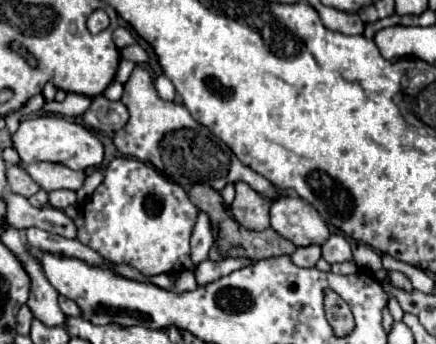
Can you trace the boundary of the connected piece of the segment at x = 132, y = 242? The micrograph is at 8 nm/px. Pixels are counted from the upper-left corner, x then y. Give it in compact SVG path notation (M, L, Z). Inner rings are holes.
M117 156L107 166L101 186L81 206L79 216L73 222L77 226L77 240L93 248L109 264L113 266L127 264L137 272L141 272L143 276L157 276L157 274L177 274L181 270L191 268L189 238L197 222L197 216L199 210L191 204L189 196L179 184L163 178L151 164L127 156Z

